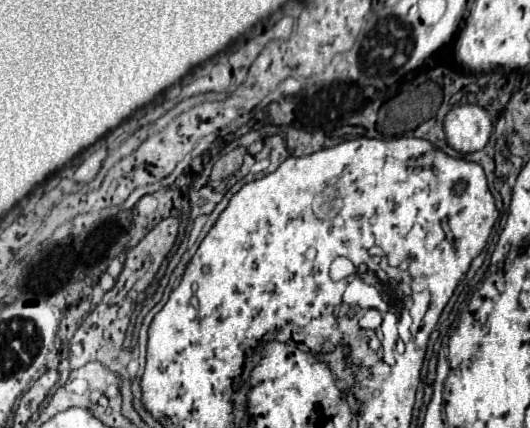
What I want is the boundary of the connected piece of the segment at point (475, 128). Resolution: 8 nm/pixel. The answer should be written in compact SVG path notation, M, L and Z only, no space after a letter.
M458 103L444 117L444 133L452 149L474 153L486 147L492 133L492 121L480 105Z

